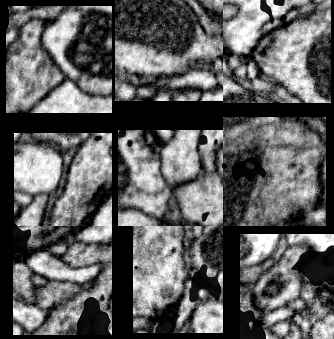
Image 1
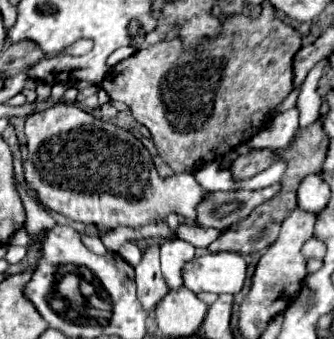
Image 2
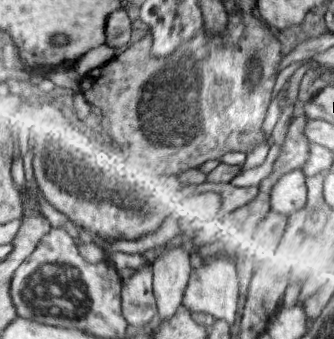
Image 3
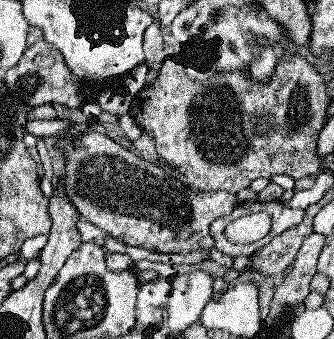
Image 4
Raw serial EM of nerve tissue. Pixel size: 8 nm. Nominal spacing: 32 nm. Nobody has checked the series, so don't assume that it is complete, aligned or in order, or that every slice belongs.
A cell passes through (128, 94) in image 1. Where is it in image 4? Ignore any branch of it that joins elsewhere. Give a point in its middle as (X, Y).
(119, 263)

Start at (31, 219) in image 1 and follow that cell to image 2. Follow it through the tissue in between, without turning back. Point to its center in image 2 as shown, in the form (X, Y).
(216, 327)

